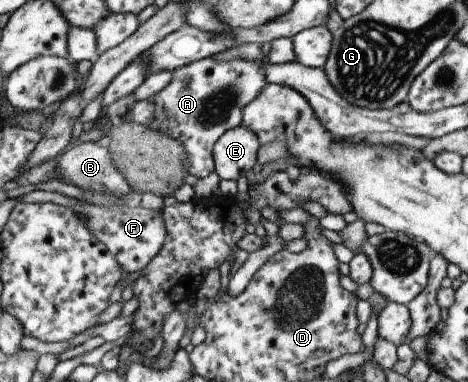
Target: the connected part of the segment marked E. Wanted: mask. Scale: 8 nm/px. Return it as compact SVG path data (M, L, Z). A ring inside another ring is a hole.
M242 125L226 130L213 145L213 170L220 180L236 181L257 163L259 146L257 137Z

